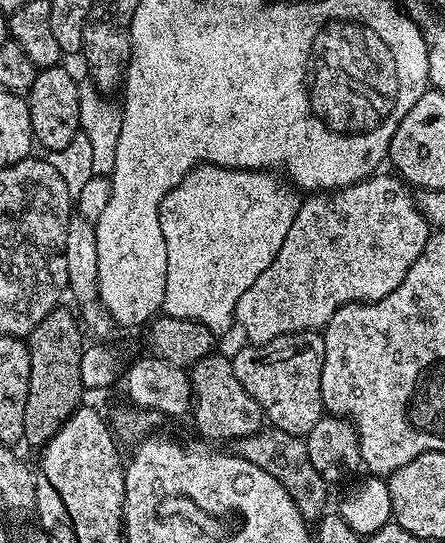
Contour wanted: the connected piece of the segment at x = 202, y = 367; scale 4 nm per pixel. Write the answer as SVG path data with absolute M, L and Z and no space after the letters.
M214 351L191 366L193 383L191 418L193 417L194 423L197 424L198 431L211 437L215 443L223 437L234 437L234 439L250 437L263 425L263 414L259 403L255 403L255 399L247 395L243 383L235 379L232 360L228 356L220 357L219 353Z

